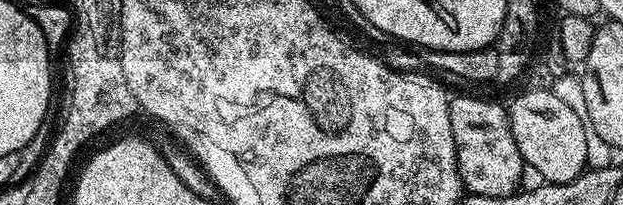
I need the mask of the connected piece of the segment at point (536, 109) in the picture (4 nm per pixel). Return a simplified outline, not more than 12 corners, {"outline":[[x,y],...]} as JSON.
{"outline":[[550,89],[509,104],[524,162],[547,183],[588,168],[585,121]]}

